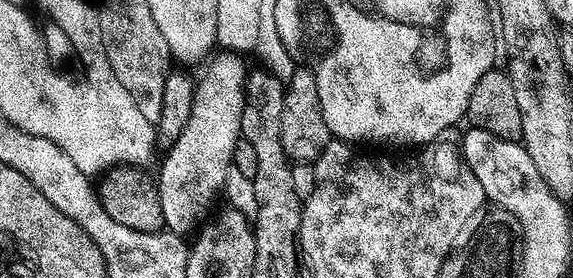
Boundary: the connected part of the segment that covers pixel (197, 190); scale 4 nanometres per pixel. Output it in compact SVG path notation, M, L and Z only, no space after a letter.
M220 53L220 56L209 65L208 72L196 83L196 92L192 98L194 113L190 121L186 121L186 129L182 129L178 141L174 141L174 145L167 148L165 155L168 156L160 167L160 179L158 175L158 198L161 205L159 218L173 235L191 236L209 218L208 210L211 209L216 195L218 199L221 194L229 170L233 166L235 142L242 137L240 126L244 108L244 83L247 82L249 73L249 68L244 67L240 59L243 58L236 53Z

